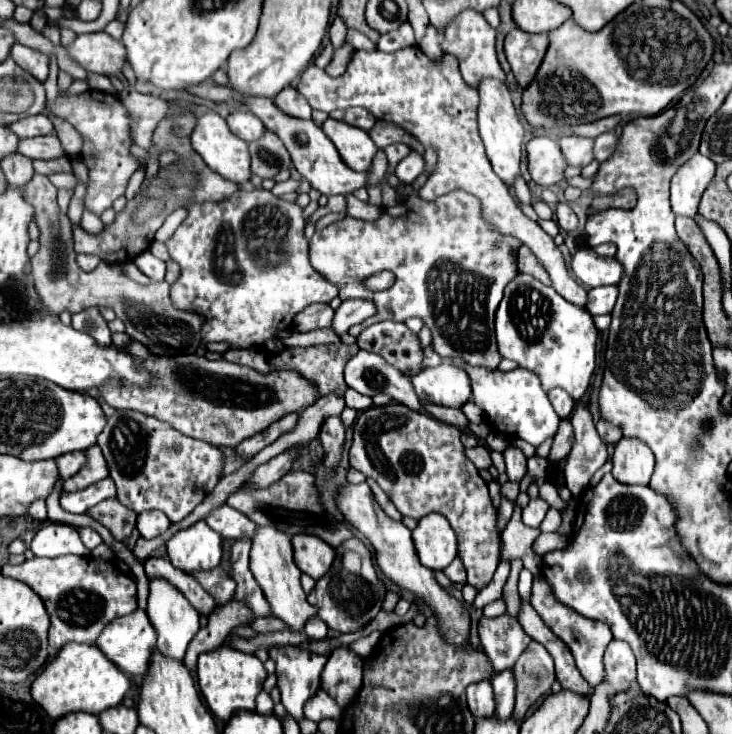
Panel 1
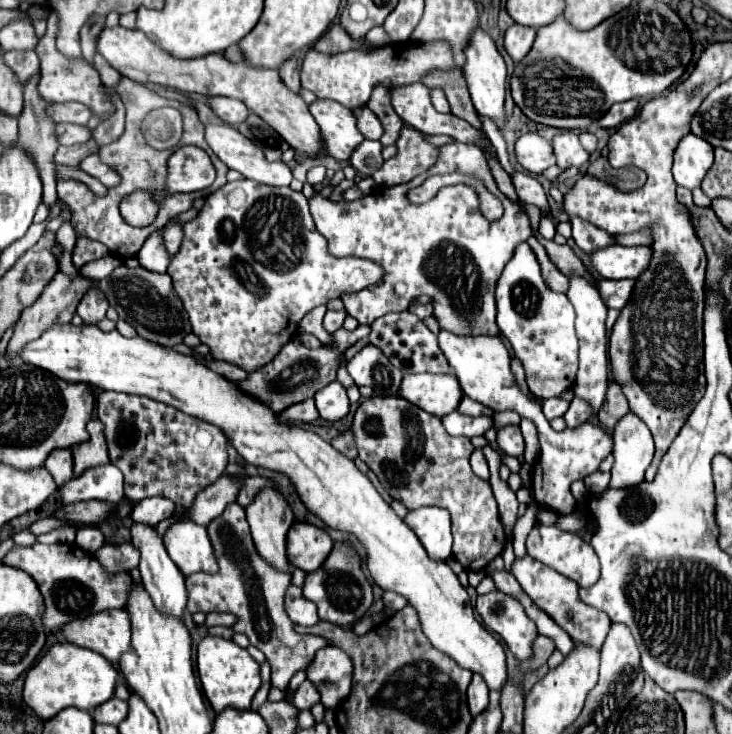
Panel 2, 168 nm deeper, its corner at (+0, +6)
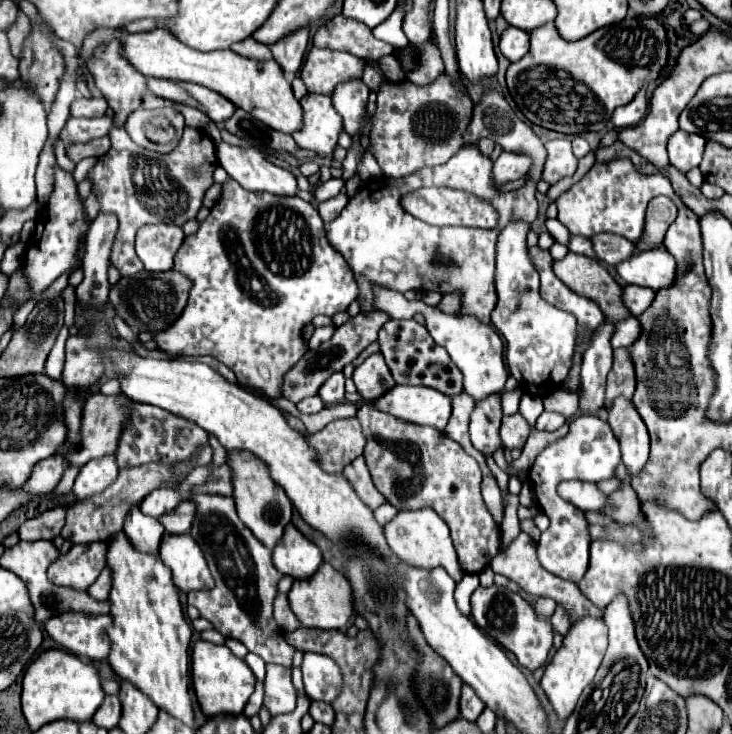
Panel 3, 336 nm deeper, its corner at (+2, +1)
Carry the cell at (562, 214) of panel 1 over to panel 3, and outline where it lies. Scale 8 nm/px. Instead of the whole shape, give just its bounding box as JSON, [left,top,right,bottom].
[591,234,637,266]

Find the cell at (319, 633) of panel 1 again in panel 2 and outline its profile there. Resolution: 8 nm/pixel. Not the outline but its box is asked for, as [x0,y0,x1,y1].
[285,585,319,625]

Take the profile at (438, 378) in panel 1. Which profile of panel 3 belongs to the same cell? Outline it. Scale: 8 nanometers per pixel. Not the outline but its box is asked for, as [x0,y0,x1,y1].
[373,384,451,430]

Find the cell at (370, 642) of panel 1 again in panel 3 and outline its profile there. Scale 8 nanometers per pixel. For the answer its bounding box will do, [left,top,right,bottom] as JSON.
[187,494,297,668]

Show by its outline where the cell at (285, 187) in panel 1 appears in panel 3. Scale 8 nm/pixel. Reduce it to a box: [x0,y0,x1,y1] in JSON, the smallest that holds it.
[215,142,297,196]

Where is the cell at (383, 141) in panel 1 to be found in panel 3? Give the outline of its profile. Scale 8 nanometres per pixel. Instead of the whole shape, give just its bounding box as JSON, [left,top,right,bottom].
[331,82,369,136]

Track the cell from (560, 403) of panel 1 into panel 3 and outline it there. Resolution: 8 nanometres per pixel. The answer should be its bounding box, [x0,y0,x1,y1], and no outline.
[535,412,567,430]

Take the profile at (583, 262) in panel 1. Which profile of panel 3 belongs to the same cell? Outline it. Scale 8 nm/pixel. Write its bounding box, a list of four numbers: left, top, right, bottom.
[615,250,675,290]

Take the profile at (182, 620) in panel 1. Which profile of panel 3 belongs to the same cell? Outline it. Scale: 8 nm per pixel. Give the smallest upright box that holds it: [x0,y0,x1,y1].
[125,506,165,556]

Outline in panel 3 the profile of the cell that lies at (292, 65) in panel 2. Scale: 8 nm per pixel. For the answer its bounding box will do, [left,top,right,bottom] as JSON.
[273,30,309,74]

